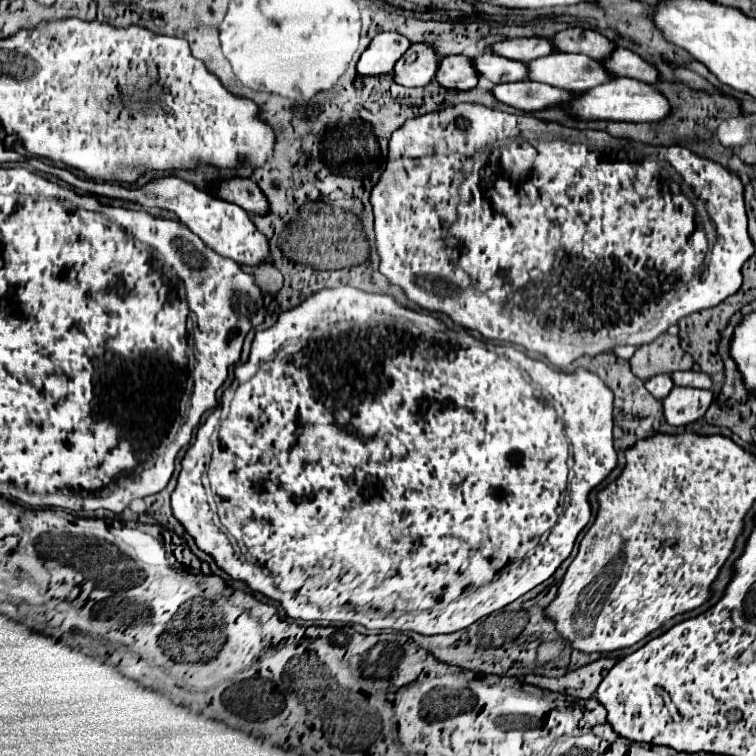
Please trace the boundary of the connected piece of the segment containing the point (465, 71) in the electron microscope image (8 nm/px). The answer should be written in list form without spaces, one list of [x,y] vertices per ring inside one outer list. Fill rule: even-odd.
[[[445,56],[437,70],[437,82],[451,90],[471,90],[477,86],[477,70],[467,56]]]

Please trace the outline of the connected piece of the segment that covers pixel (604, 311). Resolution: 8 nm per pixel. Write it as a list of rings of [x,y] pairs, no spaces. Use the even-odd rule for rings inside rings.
[[[463,102],[463,104],[457,104],[457,106],[445,106],[437,112],[429,112],[429,114],[411,118],[409,122],[405,122],[399,130],[395,130],[391,134],[387,166],[385,166],[383,174],[379,176],[379,182],[373,186],[371,198],[369,198],[371,206],[373,206],[373,216],[375,216],[375,222],[373,222],[375,248],[377,248],[377,254],[381,258],[379,272],[389,280],[389,284],[399,286],[405,292],[405,296],[409,300],[413,300],[415,304],[419,304],[421,308],[425,308],[429,312],[447,314],[455,324],[459,324],[463,328],[469,328],[469,330],[475,330],[487,340],[517,344],[517,346],[521,346],[529,352],[537,352],[541,356],[545,356],[553,366],[559,366],[559,368],[565,368],[565,366],[573,364],[581,356],[597,356],[597,354],[613,352],[615,346],[635,346],[635,348],[639,348],[643,344],[651,344],[661,334],[665,334],[669,326],[679,324],[681,318],[685,318],[693,312],[705,310],[705,308],[713,308],[719,302],[723,302],[727,296],[735,294],[743,284],[741,268],[753,256],[753,242],[751,242],[749,232],[747,232],[745,186],[739,180],[739,176],[729,172],[725,166],[713,162],[709,158],[693,154],[689,148],[657,146],[657,150],[659,148],[661,148],[661,158],[637,158],[637,154],[649,154],[649,146],[633,142],[633,140],[611,138],[603,132],[593,134],[591,130],[565,128],[559,122],[543,122],[543,120],[537,120],[533,116],[505,114],[505,112],[497,112],[497,110],[491,110],[487,106],[469,104],[469,102]],[[495,142],[501,142],[501,158],[503,158],[503,152],[505,152],[505,158],[507,158],[507,168],[503,168],[503,164],[499,160],[499,166],[501,166],[499,170],[501,170],[501,174],[505,174],[505,186],[503,188],[493,186],[493,182],[495,182],[493,170],[491,170],[491,176],[487,180],[485,174],[481,174],[481,168],[479,170],[473,168],[473,170],[465,172],[465,176],[459,184],[459,190],[448,189],[453,174],[457,172],[457,168],[462,166],[462,162],[467,158],[460,154],[473,154],[475,156],[479,150],[483,150],[487,146],[489,146],[487,150],[493,150]],[[527,154],[529,154],[529,162],[535,166],[531,170],[523,170],[523,168],[527,168]],[[679,174],[697,192],[696,196],[706,203],[706,208],[711,214],[717,234],[719,234],[713,244],[713,258],[711,258],[709,266],[705,262],[709,249],[708,239],[702,229],[695,229],[695,206],[691,204],[691,200],[685,194],[681,196],[681,188],[679,188],[679,180],[677,180]]]

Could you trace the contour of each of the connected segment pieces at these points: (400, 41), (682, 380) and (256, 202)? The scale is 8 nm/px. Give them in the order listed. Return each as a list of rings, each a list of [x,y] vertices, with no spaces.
[[[381,32],[371,40],[369,48],[361,54],[357,72],[361,76],[391,72],[395,62],[407,52],[409,46],[411,42],[405,36],[397,32]]]
[[[681,370],[681,372],[675,372],[671,374],[675,386],[691,386],[691,388],[711,388],[713,382],[711,378],[705,374],[705,372],[695,372],[695,370]]]
[[[247,178],[225,180],[217,188],[215,194],[227,202],[241,206],[243,210],[247,210],[251,214],[259,214],[259,216],[269,214],[269,202],[265,200],[265,194],[253,180],[247,180]]]

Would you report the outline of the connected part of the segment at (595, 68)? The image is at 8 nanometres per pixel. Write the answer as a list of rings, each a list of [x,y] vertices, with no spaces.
[[[553,52],[545,58],[529,62],[529,80],[545,82],[557,88],[585,92],[601,82],[613,80],[613,74],[605,70],[603,62],[585,54],[559,54]]]

